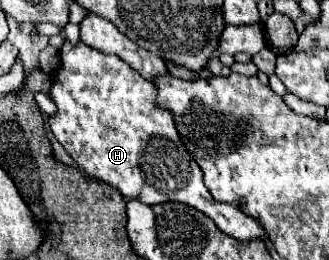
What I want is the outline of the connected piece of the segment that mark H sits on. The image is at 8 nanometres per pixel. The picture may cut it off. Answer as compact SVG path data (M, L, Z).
M65 42L59 56L61 56L61 68L53 74L53 86L51 86L51 98L57 104L57 114L49 118L49 124L55 138L63 144L67 154L81 168L85 168L95 178L115 186L123 196L139 198L143 204L149 206L159 202L183 202L207 214L221 232L225 232L227 236L239 242L267 238L265 228L259 224L259 220L247 216L237 206L221 204L213 200L213 196L203 184L201 168L183 148L171 112L163 112L161 108L155 108L155 86L149 80L145 80L119 56L103 54L95 48L85 48L83 42L79 42L77 46Z

